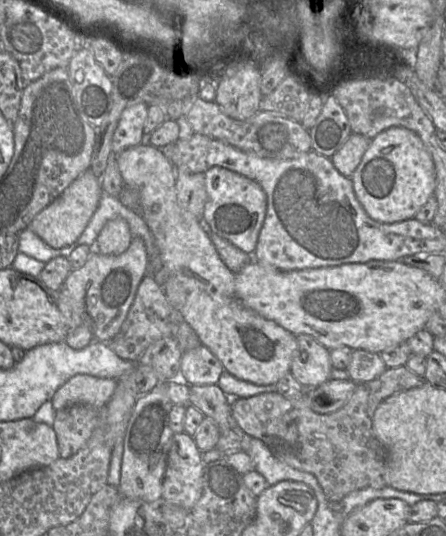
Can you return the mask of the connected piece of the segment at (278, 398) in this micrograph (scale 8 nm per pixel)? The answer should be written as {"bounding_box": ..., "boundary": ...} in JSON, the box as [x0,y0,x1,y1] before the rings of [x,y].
{"bounding_box":[230,365,425,501],"boundary":[[[405,365],[386,368],[377,378],[358,383],[346,404],[336,412],[319,414],[309,406],[308,389],[301,395],[284,397],[279,392],[266,392],[248,398],[231,398],[230,413],[236,426],[247,435],[260,439],[268,447],[271,454],[287,465],[314,475],[326,498],[339,501],[345,495],[364,488],[382,489],[385,481],[385,449],[375,437],[372,421],[379,404],[389,396],[400,391],[420,386],[425,379],[413,373]]]}

